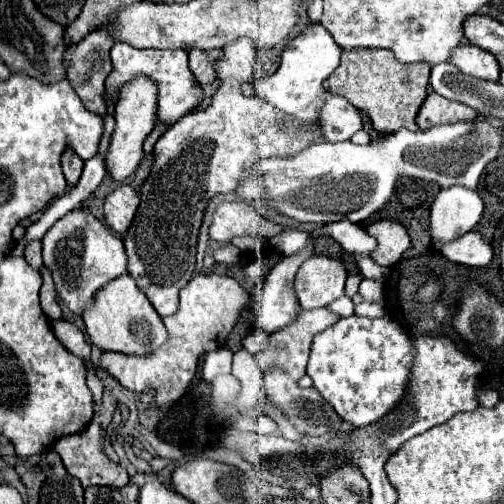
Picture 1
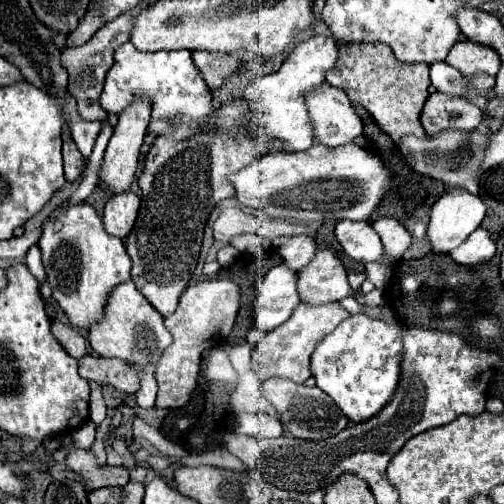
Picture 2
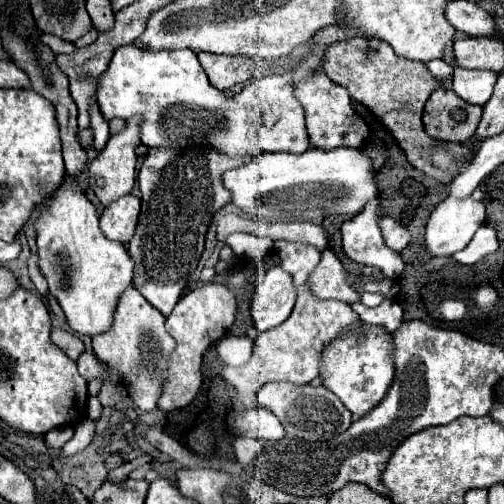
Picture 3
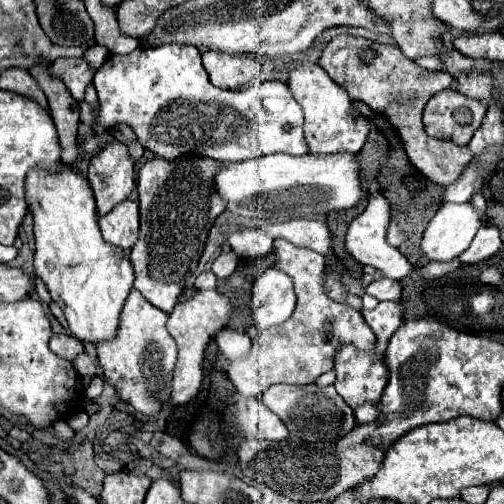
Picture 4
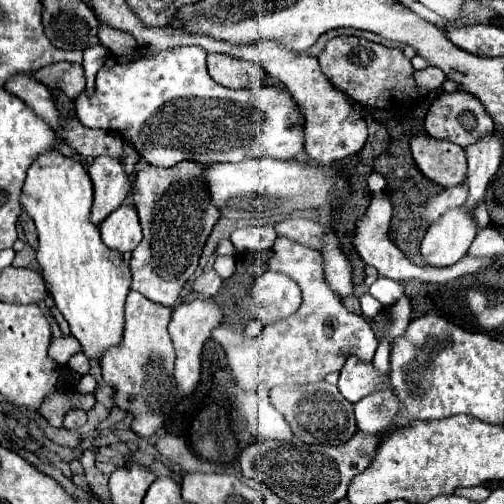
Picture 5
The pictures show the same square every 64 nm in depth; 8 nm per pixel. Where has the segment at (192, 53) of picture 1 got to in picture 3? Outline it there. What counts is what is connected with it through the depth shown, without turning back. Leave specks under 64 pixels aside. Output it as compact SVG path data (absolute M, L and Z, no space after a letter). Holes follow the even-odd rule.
M198 52L198 62L204 68L210 84L218 90L246 82L256 68L254 60L248 56L220 56L210 52Z

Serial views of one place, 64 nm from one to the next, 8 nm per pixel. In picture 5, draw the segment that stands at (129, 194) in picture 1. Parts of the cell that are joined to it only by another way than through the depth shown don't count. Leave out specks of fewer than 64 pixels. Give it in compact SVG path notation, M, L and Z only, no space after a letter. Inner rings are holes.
M122 204L100 224L102 240L108 248L118 252L132 252L142 240L142 228L138 222L136 208L132 204Z

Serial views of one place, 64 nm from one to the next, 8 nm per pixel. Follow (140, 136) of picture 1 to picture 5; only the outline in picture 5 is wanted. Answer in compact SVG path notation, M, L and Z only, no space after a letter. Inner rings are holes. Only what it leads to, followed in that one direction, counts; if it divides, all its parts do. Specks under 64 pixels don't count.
M96 156L88 168L94 184L92 222L100 224L112 210L116 210L130 192L130 176L126 174L122 160L116 156Z

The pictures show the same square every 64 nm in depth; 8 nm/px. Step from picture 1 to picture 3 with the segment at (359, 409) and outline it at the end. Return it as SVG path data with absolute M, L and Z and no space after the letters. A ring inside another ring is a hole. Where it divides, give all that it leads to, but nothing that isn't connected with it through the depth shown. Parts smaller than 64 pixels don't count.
M360 320L362 332L348 332L348 336L338 336L328 344L324 352L320 352L320 378L322 386L334 392L340 402L352 412L352 418L358 420L366 416L380 400L386 396L392 386L392 334L384 332L384 328L376 328L374 324L364 324Z

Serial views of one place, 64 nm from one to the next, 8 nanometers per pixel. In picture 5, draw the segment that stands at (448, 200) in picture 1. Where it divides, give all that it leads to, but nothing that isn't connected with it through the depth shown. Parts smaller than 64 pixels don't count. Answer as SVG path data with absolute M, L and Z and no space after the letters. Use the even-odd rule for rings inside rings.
M450 208L428 226L420 252L430 266L456 264L470 248L478 224L474 216L464 216L464 208Z

